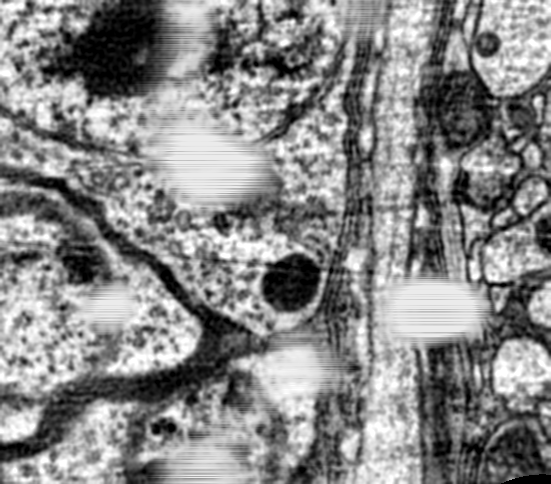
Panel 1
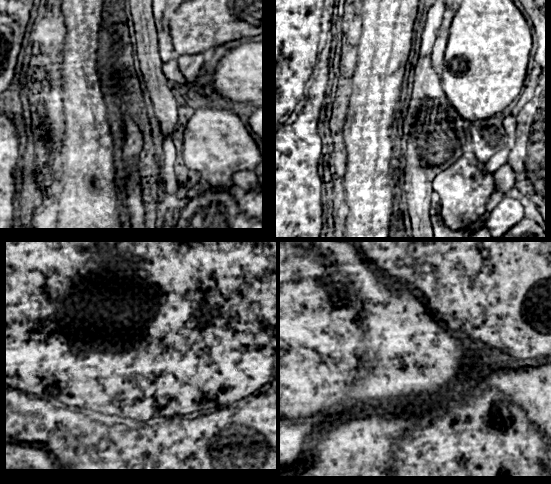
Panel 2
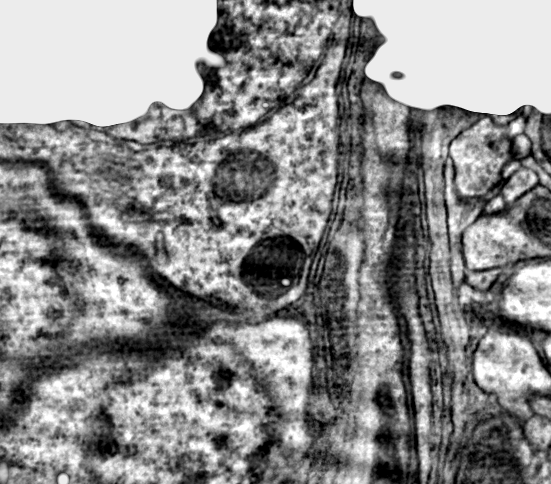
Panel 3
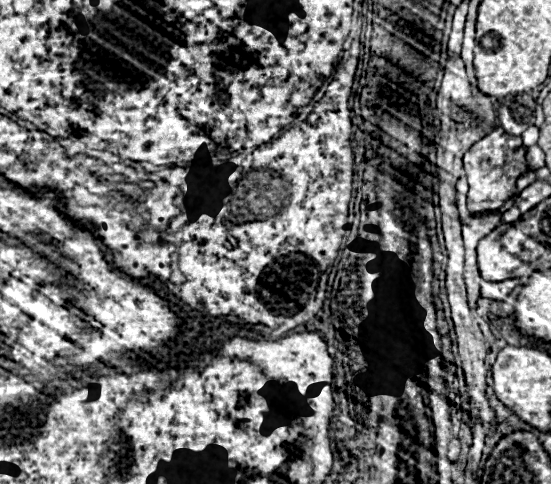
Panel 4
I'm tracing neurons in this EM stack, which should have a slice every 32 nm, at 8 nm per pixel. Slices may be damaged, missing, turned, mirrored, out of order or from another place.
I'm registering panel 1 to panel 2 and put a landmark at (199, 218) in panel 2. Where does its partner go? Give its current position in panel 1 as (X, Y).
(506, 448)

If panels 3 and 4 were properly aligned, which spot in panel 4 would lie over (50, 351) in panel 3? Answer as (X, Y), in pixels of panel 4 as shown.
(68, 374)

